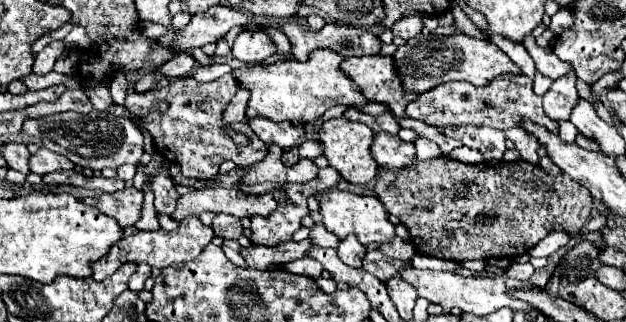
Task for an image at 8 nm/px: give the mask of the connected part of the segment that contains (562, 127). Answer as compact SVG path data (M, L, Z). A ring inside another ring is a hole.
M559 121L559 137L566 143L572 143L575 141L577 134L579 133L577 128L567 121Z

